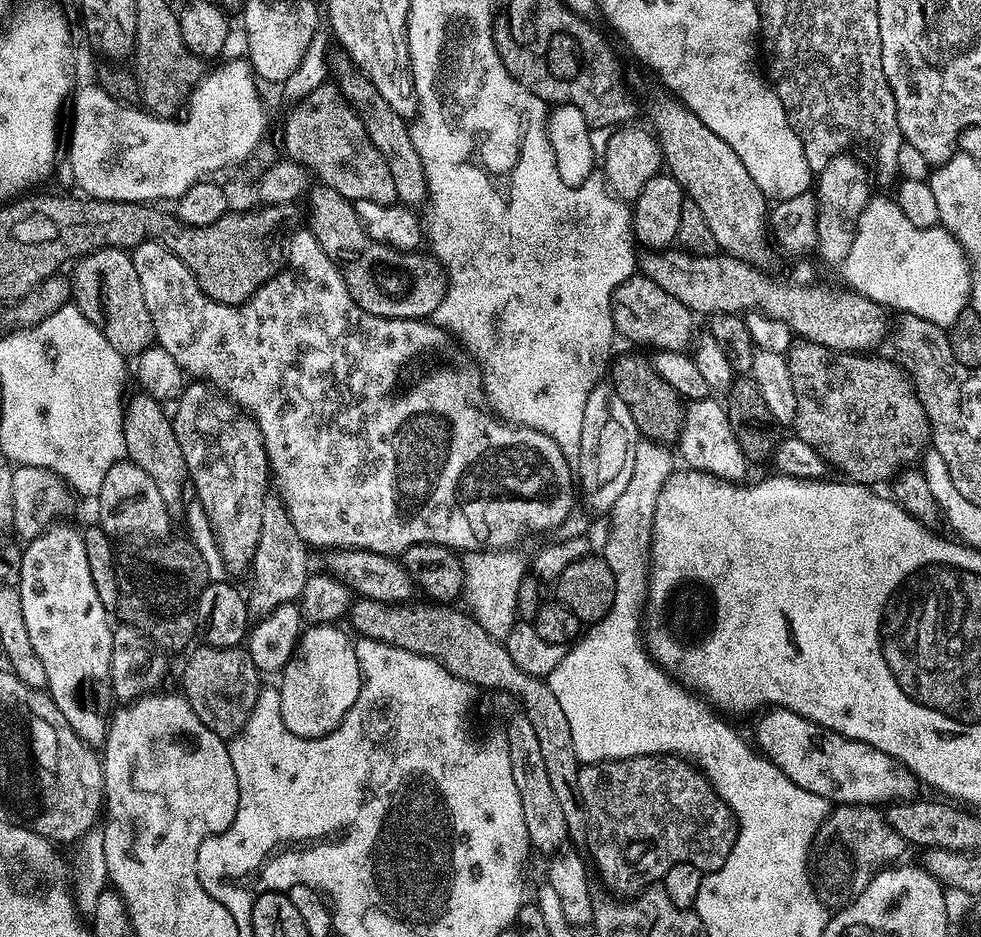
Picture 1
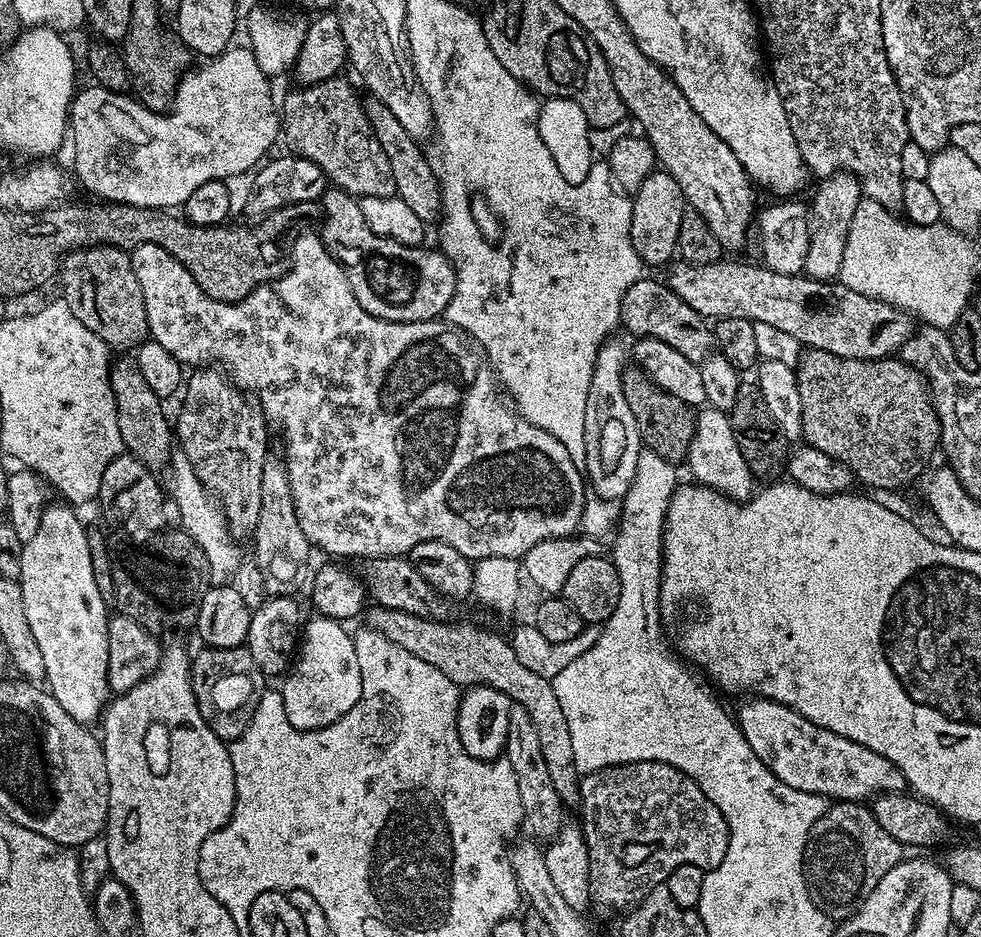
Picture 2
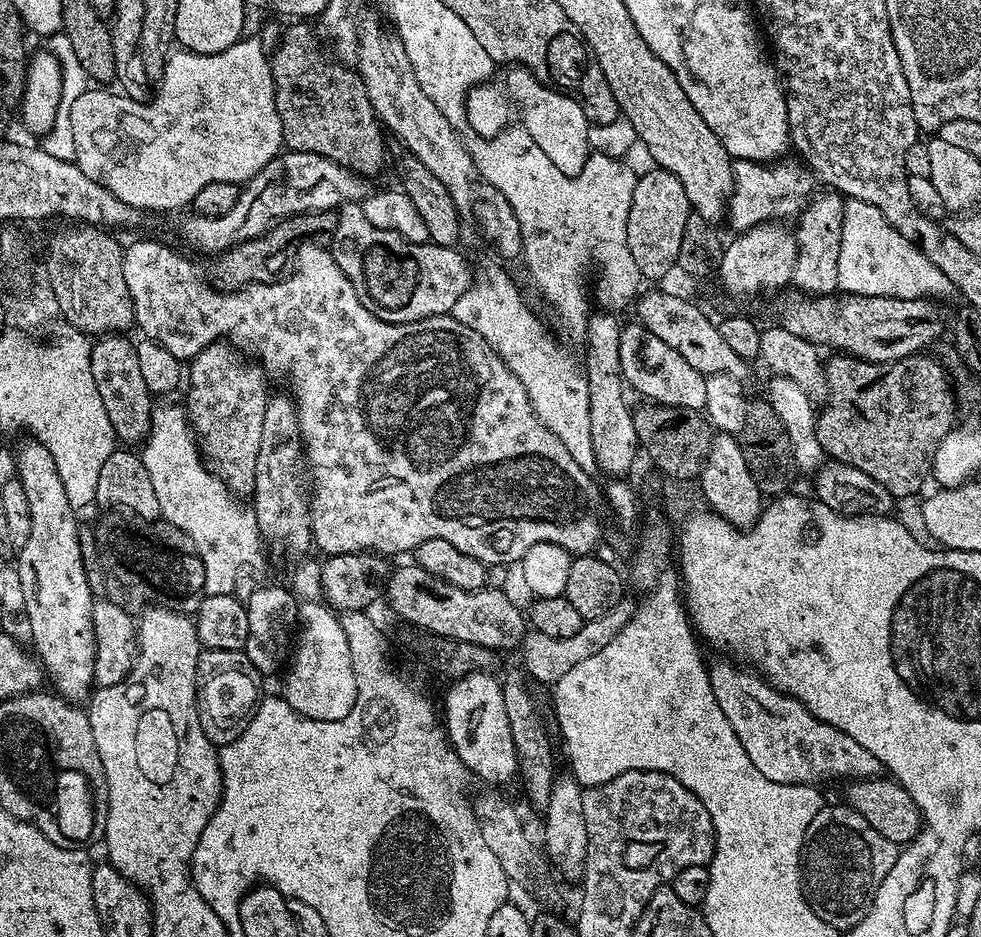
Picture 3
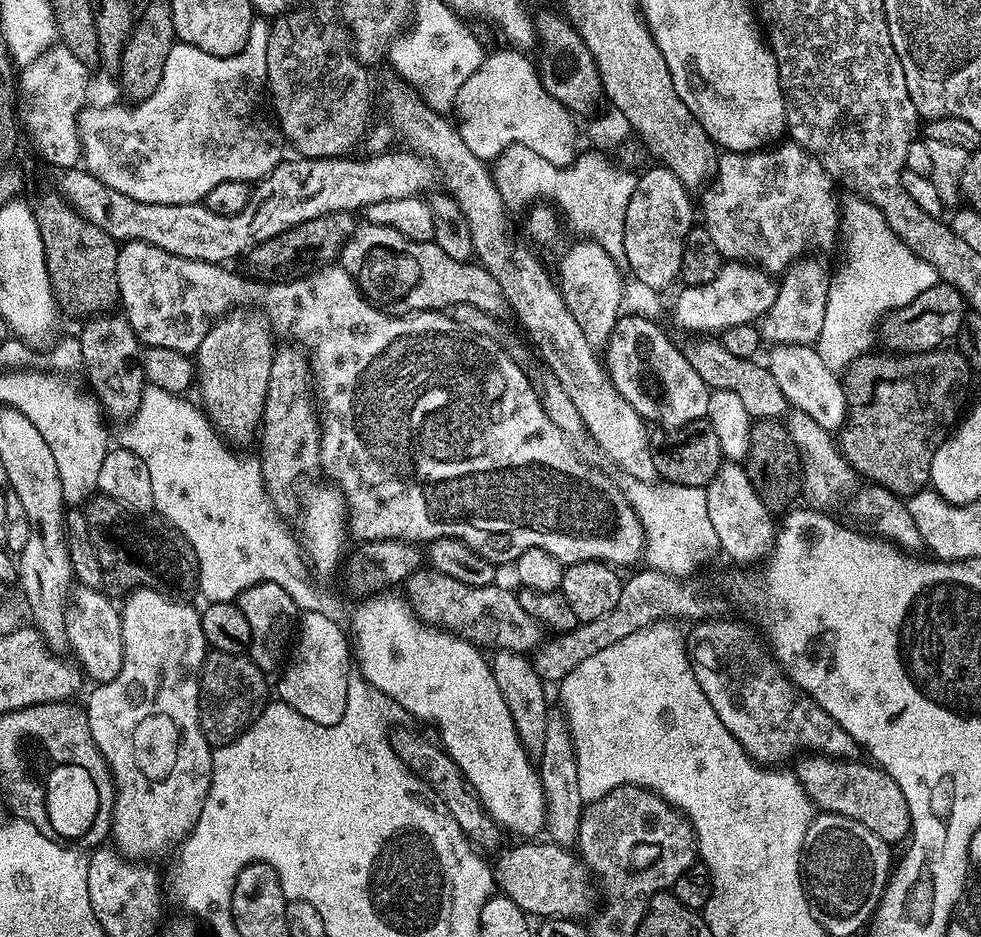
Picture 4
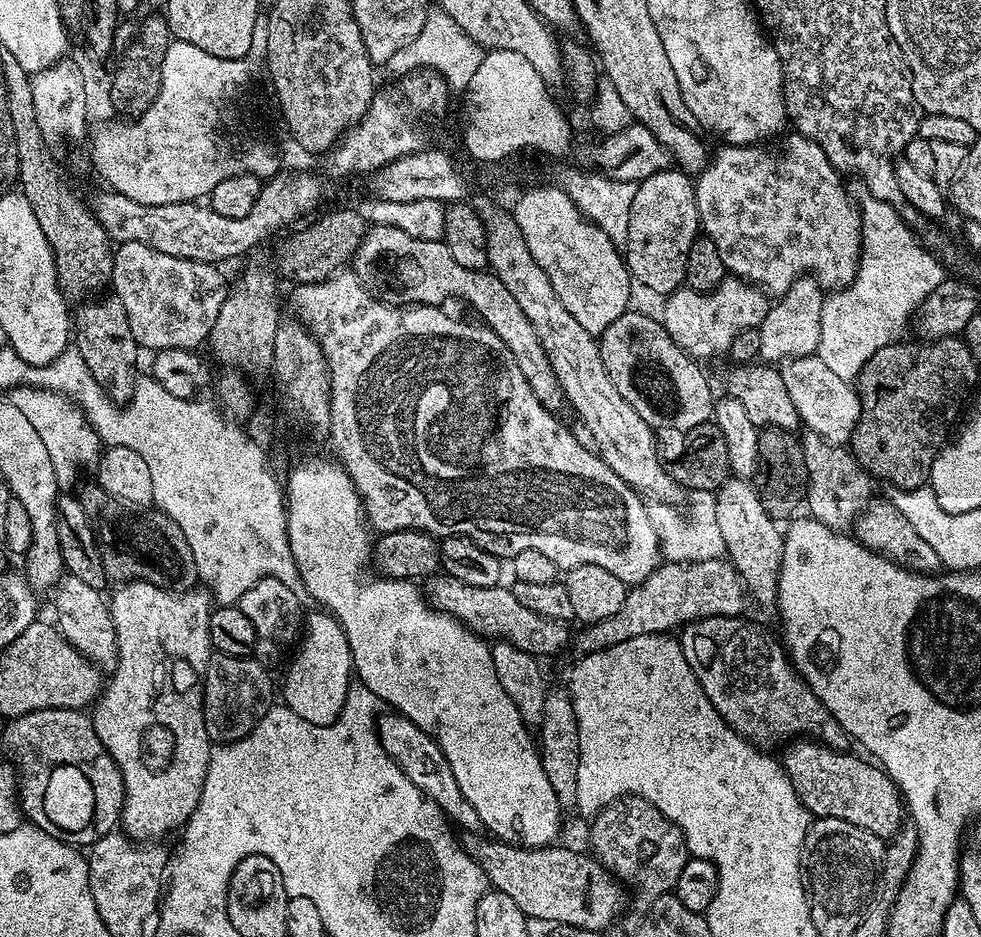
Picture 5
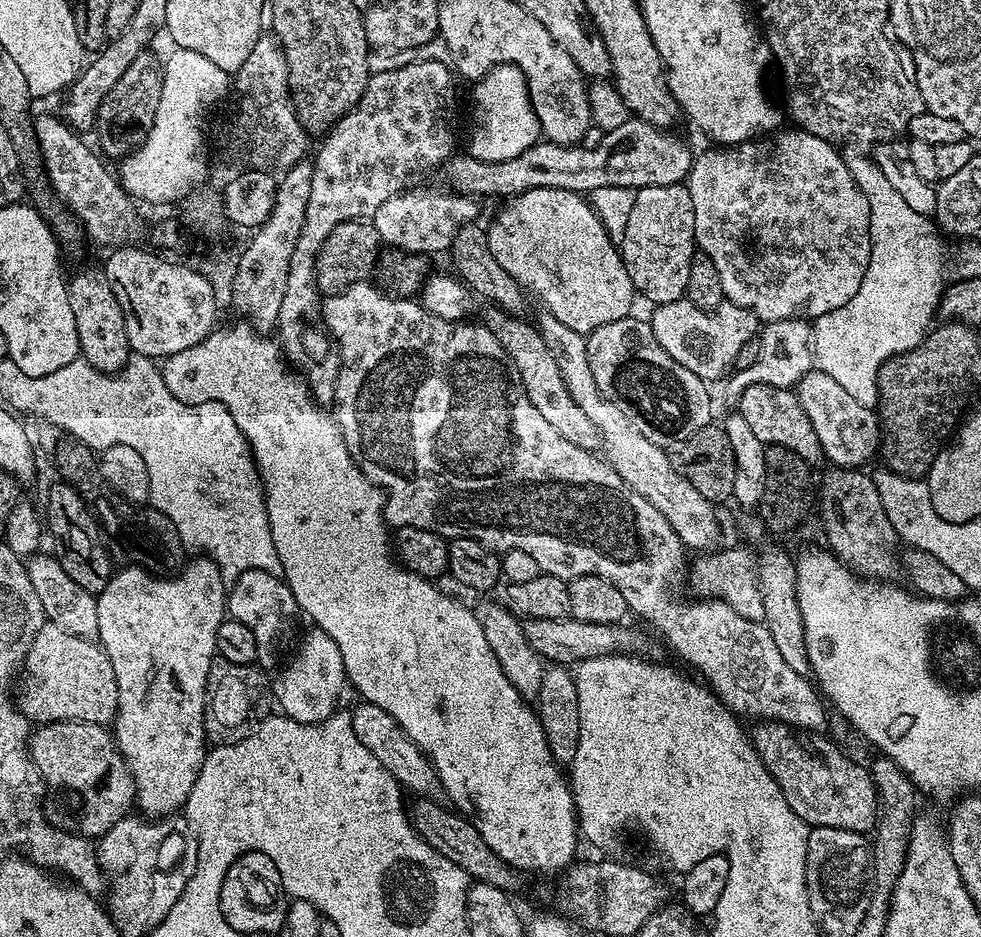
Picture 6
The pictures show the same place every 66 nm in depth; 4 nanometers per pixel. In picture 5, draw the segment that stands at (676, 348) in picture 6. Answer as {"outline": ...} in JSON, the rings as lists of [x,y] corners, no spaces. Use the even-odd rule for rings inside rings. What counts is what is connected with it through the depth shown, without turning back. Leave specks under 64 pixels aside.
{"outline":[[[725,278],[710,292],[694,292],[681,286],[667,297],[662,323],[670,338],[693,358],[727,353],[728,347],[742,330],[759,328],[770,307],[763,288],[743,279]]]}

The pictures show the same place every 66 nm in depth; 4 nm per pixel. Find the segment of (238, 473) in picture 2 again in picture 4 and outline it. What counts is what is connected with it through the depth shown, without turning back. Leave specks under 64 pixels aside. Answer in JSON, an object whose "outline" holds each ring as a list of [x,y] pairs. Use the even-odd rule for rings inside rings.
{"outline":[[[232,310],[220,317],[202,338],[194,353],[194,380],[204,399],[202,411],[229,445],[257,439],[264,418],[266,386],[270,386],[270,362],[274,351],[270,325],[263,315]]]}

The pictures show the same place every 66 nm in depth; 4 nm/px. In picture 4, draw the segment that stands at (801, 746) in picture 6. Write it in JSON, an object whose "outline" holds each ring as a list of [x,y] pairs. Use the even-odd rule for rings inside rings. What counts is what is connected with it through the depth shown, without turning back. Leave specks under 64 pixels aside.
{"outline":[[[814,754],[795,765],[794,775],[820,812],[854,818],[854,822],[862,822],[862,826],[874,830],[878,838],[891,846],[896,846],[899,840],[907,841],[912,830],[912,819],[910,806],[906,806],[906,794],[902,794],[902,786],[898,786],[898,782],[894,782],[894,778],[890,778],[890,774],[882,771],[875,763],[859,764],[858,761],[856,758],[833,760]]]}

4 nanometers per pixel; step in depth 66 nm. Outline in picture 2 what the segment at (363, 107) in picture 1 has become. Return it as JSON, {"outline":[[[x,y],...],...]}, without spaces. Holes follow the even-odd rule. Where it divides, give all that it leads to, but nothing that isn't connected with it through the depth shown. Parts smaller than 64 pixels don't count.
{"outline":[[[369,95],[363,101],[364,113],[374,130],[374,138],[378,138],[378,146],[382,146],[382,154],[386,154],[386,162],[390,162],[390,171],[394,173],[396,195],[422,218],[424,225],[439,221],[440,210],[440,179],[436,177],[433,161],[419,148],[417,137],[406,134],[402,122],[394,118],[394,113],[381,102],[377,96]]]}

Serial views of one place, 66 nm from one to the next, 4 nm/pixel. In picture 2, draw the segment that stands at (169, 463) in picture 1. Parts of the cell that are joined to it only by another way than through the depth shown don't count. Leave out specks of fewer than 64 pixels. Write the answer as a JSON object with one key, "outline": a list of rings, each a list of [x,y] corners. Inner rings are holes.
{"outline":[[[118,359],[111,365],[112,392],[116,398],[117,424],[127,455],[135,456],[147,468],[160,470],[174,455],[174,428],[164,417],[162,398],[150,390],[146,378],[138,370],[135,359]]]}

